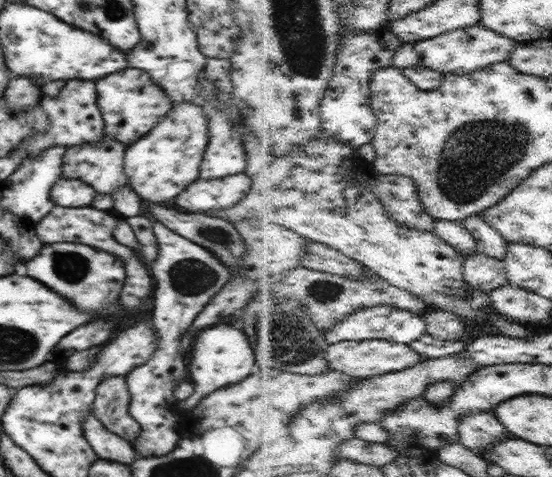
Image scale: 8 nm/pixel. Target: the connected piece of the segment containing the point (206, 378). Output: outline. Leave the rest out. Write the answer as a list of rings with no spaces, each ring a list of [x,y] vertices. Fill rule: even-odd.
[[[219,324],[213,328],[203,330],[197,338],[195,344],[191,346],[191,358],[189,358],[189,376],[195,382],[195,392],[187,398],[178,401],[181,410],[191,410],[199,404],[201,398],[205,398],[207,394],[211,394],[217,388],[229,386],[229,384],[237,384],[243,378],[251,376],[251,372],[255,372],[255,360],[253,360],[253,350],[247,342],[247,336],[239,330],[235,330],[233,326],[227,324]]]

